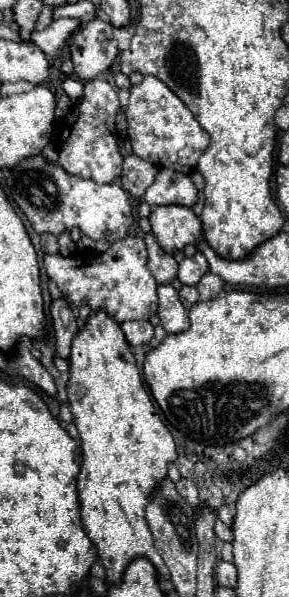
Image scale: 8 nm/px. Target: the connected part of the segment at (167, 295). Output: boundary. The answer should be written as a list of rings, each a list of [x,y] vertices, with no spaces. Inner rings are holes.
[[[158,284],[158,316],[166,332],[182,332],[190,326],[188,310],[182,306],[172,284]]]

